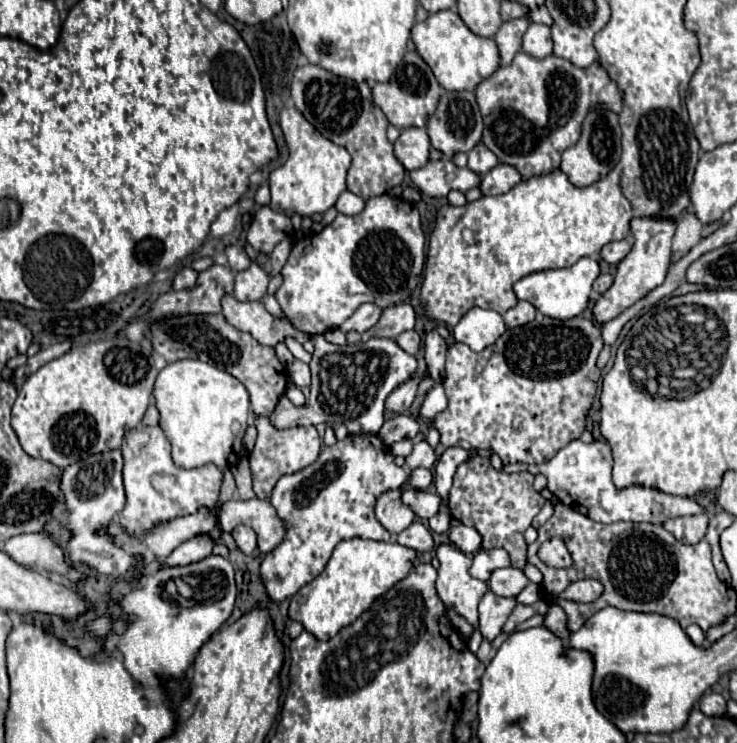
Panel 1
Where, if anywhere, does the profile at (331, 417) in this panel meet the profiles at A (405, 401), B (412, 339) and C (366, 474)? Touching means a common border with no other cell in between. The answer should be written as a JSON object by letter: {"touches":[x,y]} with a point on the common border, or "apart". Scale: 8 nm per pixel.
{"A":{"touches":[393,390]},"B":{"touches":[403,348]},"C":{"touches":[363,433]}}

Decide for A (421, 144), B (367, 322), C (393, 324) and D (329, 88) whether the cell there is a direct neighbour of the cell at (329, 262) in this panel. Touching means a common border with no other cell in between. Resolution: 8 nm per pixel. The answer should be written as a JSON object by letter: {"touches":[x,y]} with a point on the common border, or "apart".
{"A":"apart","B":{"touches":[358,307]},"C":{"touches":[395,304]},"D":{"touches":[377,196]}}

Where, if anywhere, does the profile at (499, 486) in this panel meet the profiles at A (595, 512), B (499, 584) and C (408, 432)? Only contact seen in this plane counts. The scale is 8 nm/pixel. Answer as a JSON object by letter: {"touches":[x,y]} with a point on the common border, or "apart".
{"A":{"touches":[519,471]},"B":{"touches":[516,567]},"C":"apart"}

